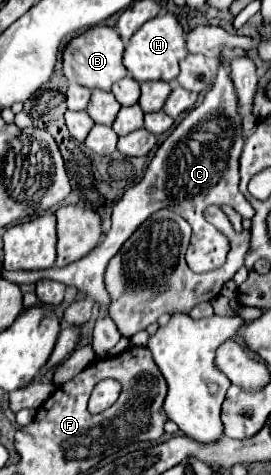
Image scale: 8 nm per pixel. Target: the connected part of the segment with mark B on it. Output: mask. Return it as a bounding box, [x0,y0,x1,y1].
[63,25,127,91]

